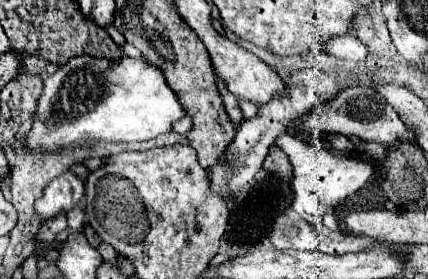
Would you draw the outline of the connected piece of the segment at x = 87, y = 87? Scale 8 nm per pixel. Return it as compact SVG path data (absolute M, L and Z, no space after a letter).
M77 56L77 58L71 58L67 64L63 64L63 68L57 68L57 72L45 80L45 88L37 100L37 108L33 112L31 128L25 134L25 140L33 158L39 158L39 156L45 158L65 148L73 148L81 142L151 140L159 134L169 132L171 124L183 116L185 112L181 110L179 100L169 90L163 74L155 66L127 56L123 56L119 62L105 60L105 58Z

